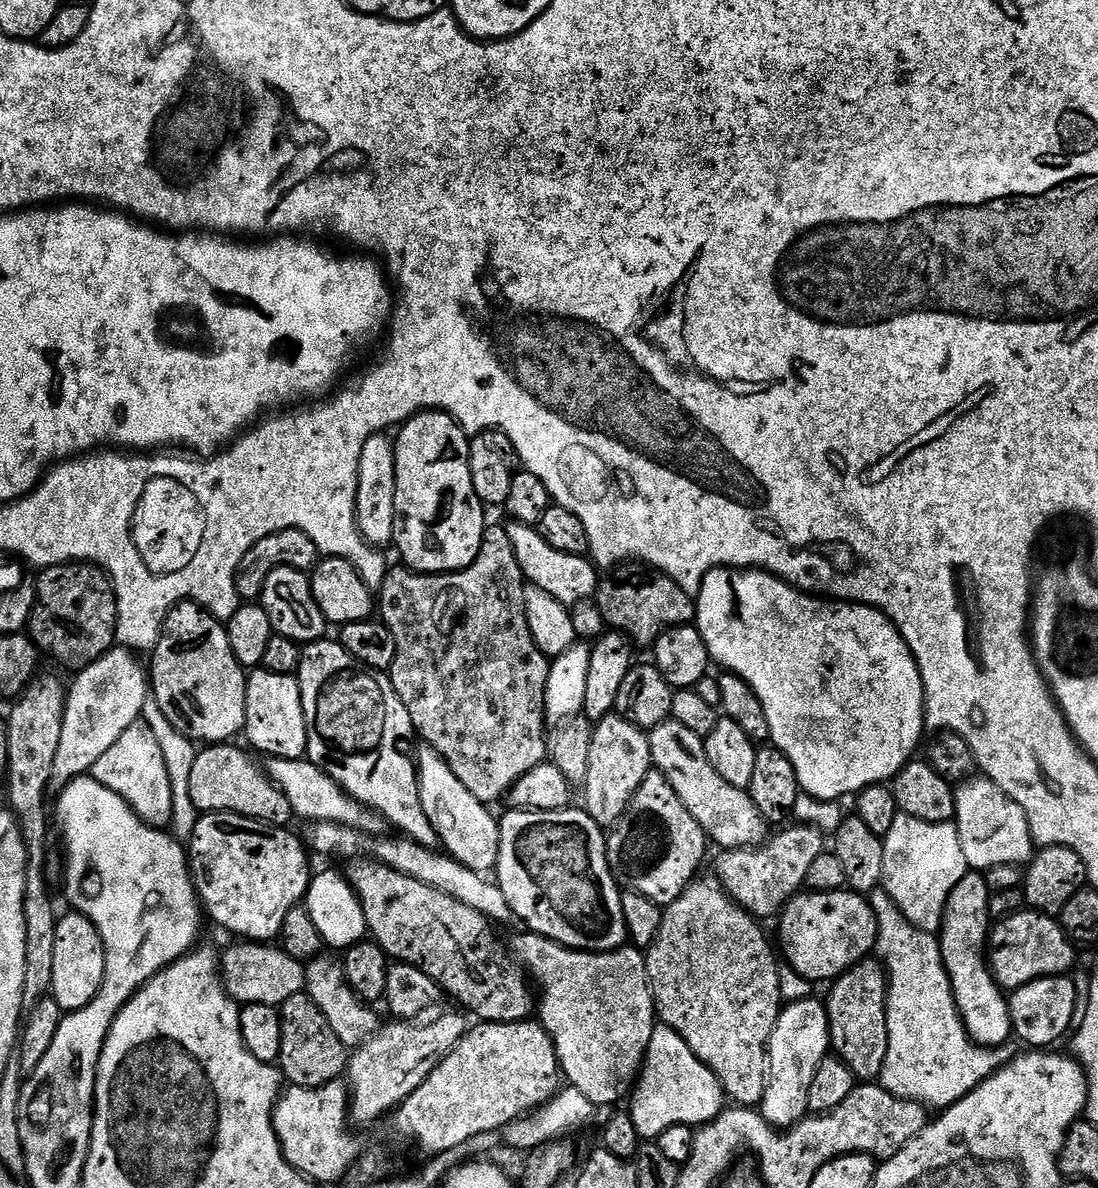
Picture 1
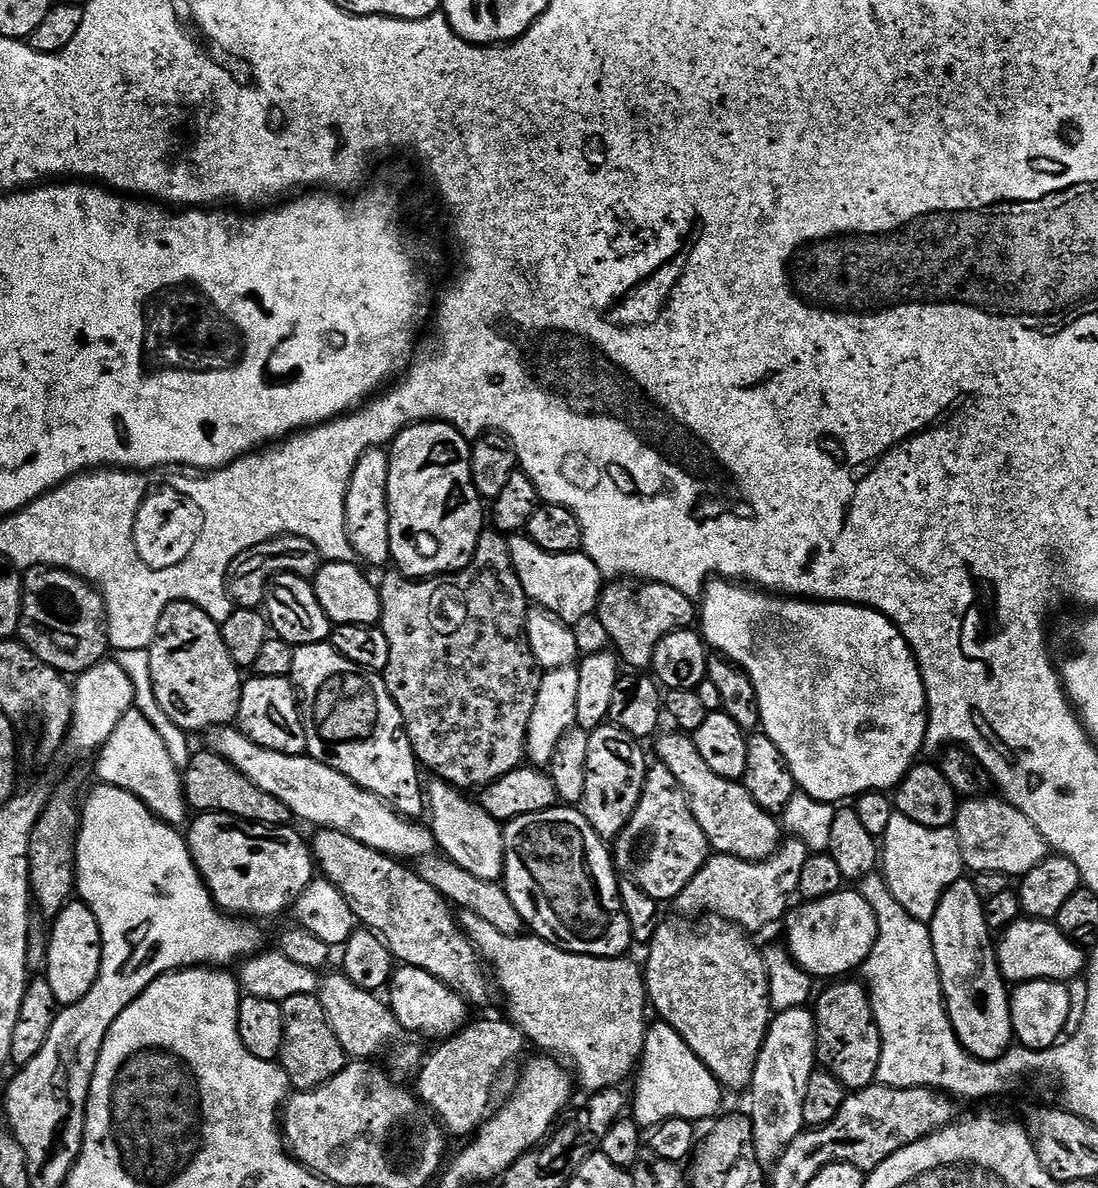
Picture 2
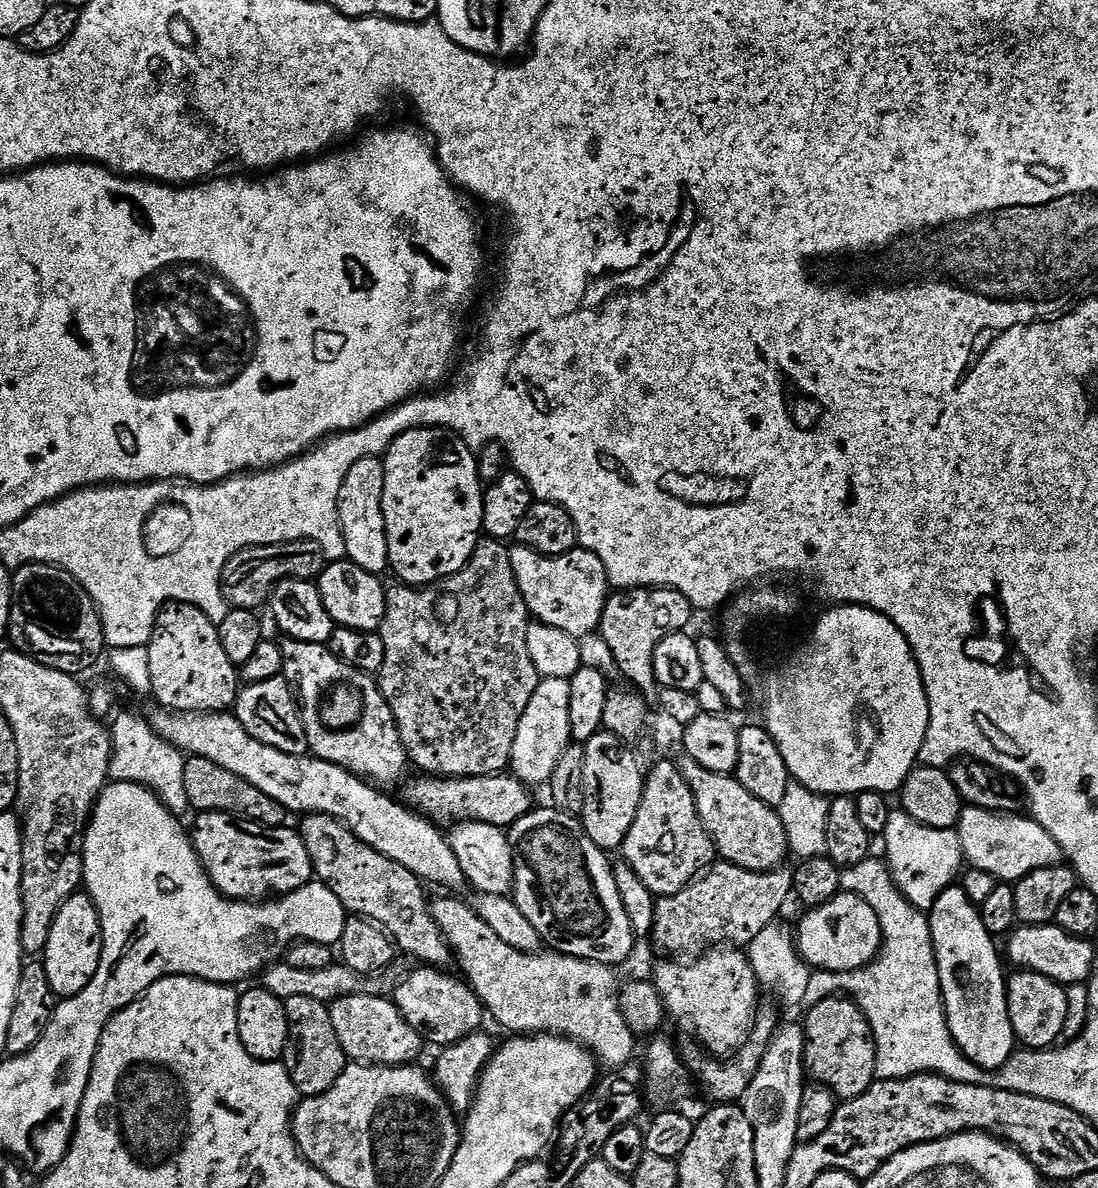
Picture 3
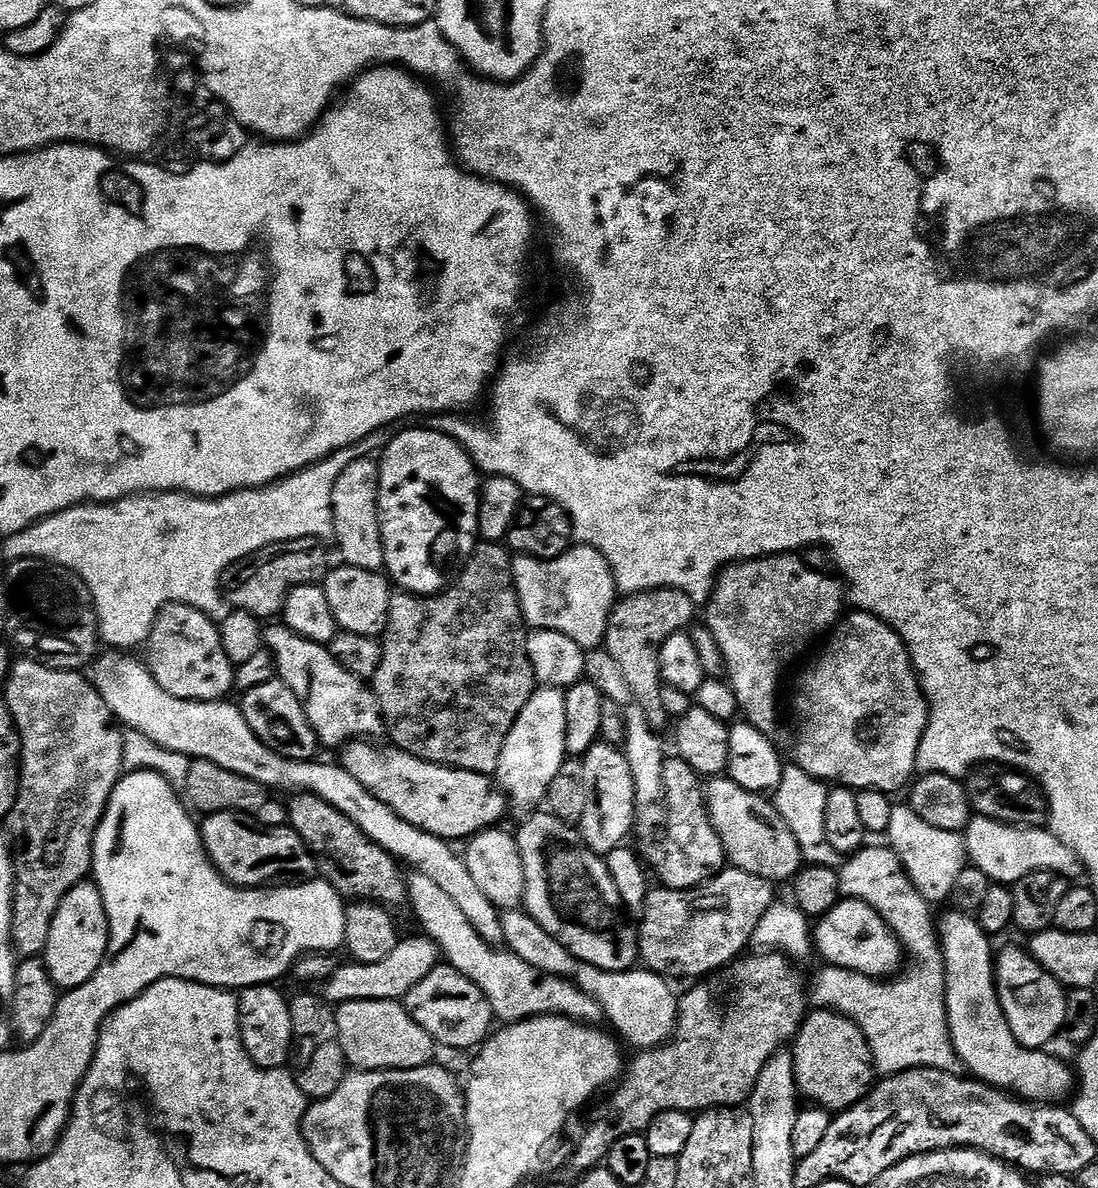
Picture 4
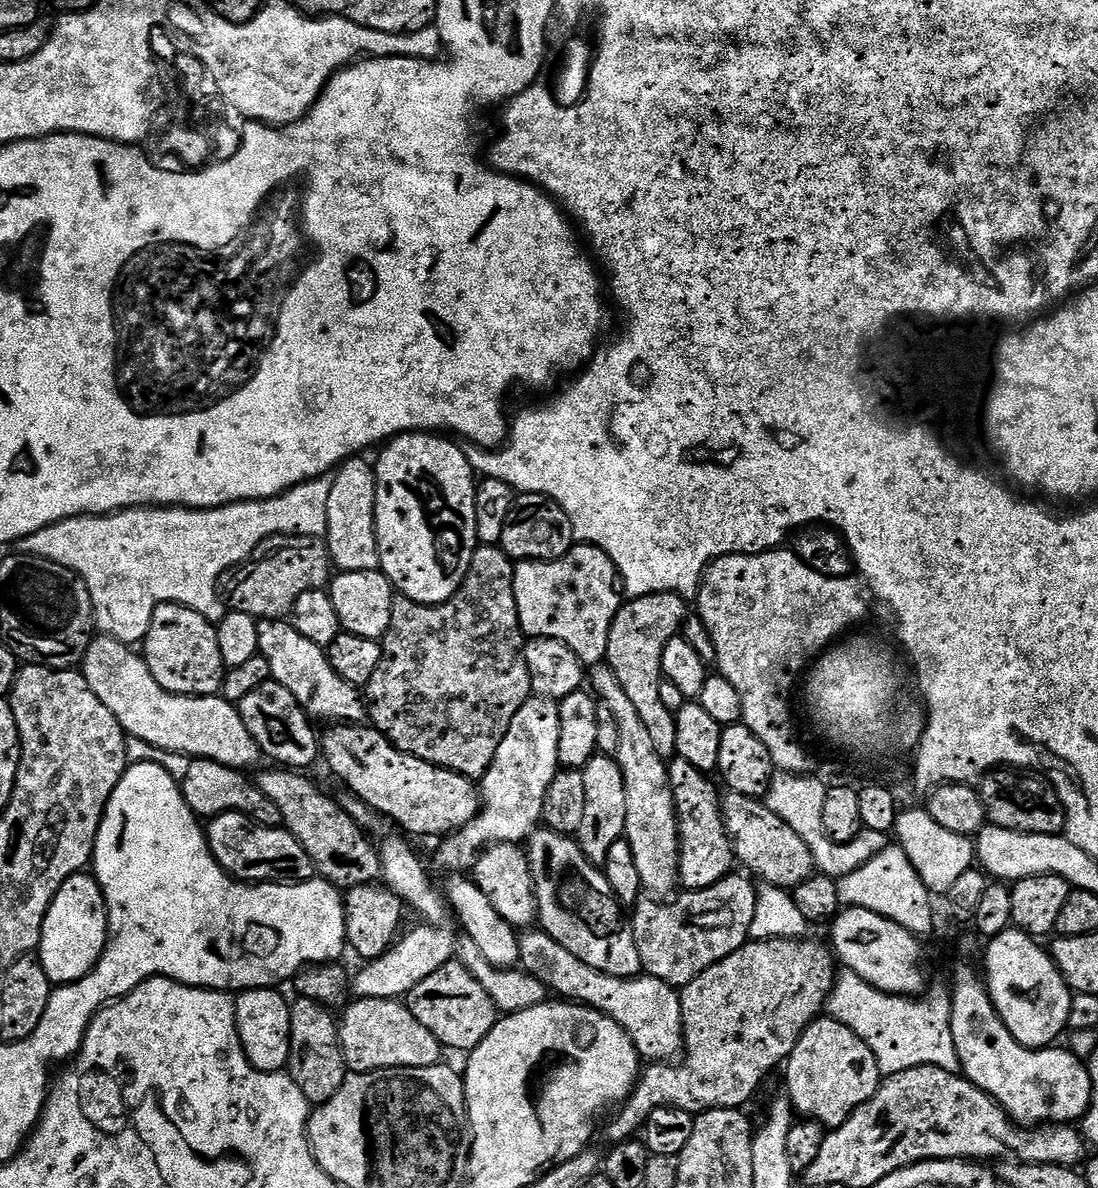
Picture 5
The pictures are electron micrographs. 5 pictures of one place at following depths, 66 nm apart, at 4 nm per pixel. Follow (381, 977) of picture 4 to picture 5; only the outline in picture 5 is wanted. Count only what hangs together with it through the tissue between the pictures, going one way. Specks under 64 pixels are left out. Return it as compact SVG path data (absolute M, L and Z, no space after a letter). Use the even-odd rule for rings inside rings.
M420 922L417 925L409 932L407 929L386 954L377 960L367 961L364 969L351 977L350 988L357 997L400 1000L411 994L422 978L430 978L434 970L442 970L442 966L453 963L458 952L458 936L444 924Z

